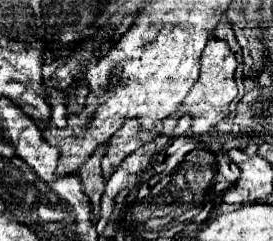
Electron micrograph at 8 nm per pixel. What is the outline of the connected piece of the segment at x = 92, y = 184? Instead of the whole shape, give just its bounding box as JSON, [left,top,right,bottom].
[78,142,108,218]

